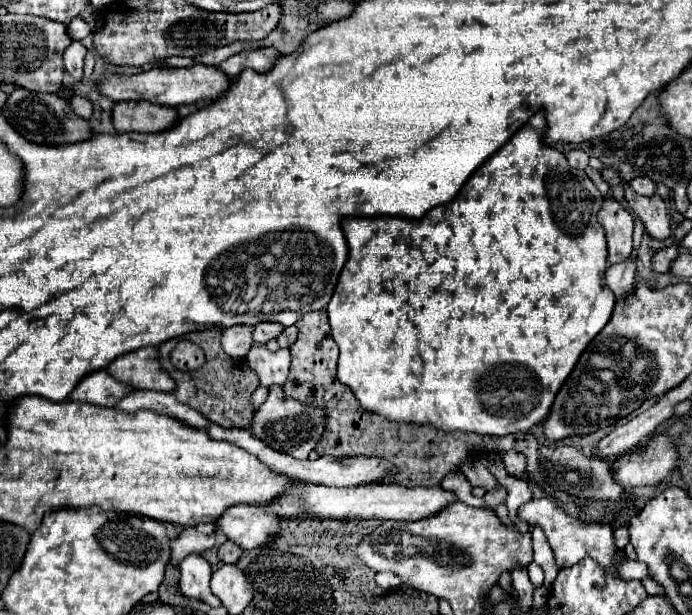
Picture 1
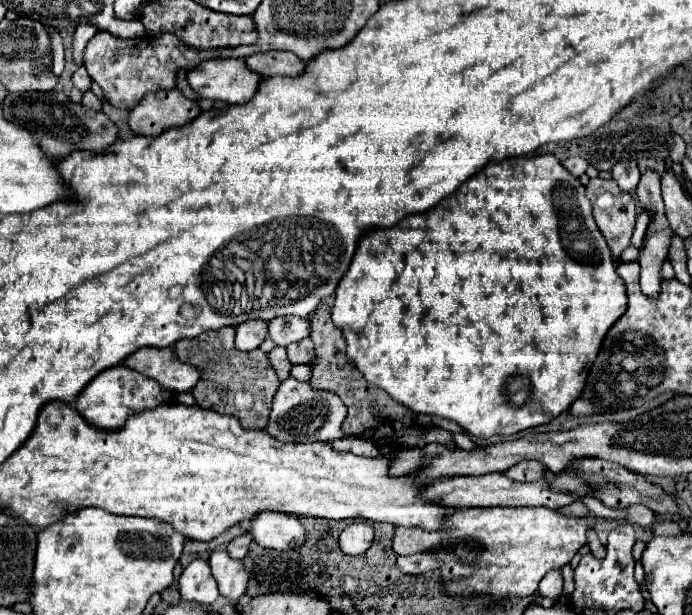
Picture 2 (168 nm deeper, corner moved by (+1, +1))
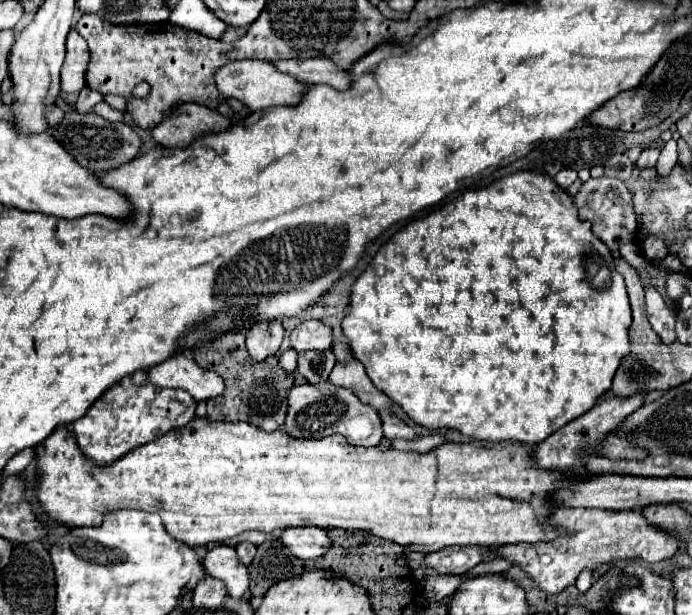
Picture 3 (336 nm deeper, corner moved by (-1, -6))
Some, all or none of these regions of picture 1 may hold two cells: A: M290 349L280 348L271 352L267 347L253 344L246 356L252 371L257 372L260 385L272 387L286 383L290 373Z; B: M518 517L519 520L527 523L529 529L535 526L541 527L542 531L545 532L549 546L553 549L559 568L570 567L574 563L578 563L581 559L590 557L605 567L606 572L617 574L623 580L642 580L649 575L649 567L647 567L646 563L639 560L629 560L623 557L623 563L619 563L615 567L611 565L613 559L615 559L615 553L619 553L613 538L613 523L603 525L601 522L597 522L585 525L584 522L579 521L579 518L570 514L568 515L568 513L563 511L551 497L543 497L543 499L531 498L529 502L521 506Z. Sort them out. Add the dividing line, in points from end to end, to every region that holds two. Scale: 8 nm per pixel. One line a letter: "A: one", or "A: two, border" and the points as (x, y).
A: one
B: one

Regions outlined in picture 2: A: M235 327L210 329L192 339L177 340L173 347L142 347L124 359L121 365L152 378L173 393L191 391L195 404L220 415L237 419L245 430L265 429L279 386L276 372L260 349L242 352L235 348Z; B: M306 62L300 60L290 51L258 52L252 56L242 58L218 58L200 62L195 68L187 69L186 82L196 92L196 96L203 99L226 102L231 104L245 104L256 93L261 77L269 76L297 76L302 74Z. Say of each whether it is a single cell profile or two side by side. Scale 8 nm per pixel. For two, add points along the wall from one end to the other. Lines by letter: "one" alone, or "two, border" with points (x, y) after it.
A: two, border (173, 347), (173, 353), (182, 361), (193, 365), (199, 373), (199, 377), (191, 390)
B: two, border (244, 59), (243, 62), (260, 77)

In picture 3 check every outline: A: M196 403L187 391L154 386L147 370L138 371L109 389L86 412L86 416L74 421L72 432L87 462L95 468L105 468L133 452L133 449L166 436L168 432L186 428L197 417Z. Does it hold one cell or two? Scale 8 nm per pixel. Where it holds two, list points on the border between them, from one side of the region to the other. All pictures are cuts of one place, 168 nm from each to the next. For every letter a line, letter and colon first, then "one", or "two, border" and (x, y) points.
A: one

